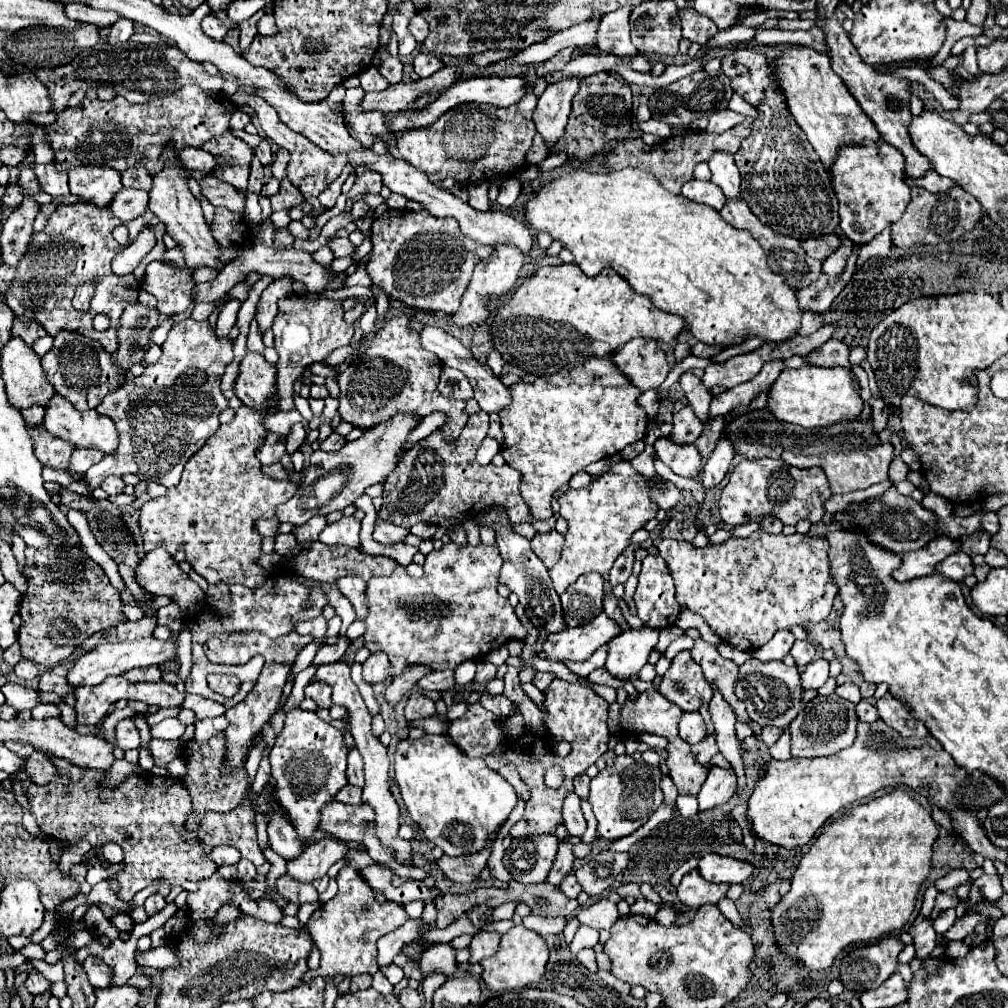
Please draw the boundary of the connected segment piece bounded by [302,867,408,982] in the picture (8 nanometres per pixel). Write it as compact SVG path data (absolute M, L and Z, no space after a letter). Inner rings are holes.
M344 867L338 877L338 895L324 903L320 909L316 909L306 923L318 951L320 951L320 967L318 971L313 971L312 976L308 972L304 974L302 982L311 981L314 977L326 977L326 975L360 975L360 973L376 973L378 963L376 963L376 941L394 931L396 927L404 925L408 919L408 913L404 911L402 905L394 901L378 903L374 899L372 887L358 875L356 869Z

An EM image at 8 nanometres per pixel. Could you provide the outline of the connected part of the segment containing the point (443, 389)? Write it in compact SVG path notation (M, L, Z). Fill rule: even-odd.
M452 367L442 369L438 389L448 399L464 399L466 401L472 397L472 385L468 383L466 375L458 369L452 369Z

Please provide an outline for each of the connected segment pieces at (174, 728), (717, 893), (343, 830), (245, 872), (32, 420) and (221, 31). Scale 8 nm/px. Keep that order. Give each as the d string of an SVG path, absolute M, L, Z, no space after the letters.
M164 719L152 727L152 737L166 741L178 741L182 733L184 733L184 725L178 719Z
M692 869L682 877L682 883L678 885L678 899L684 905L696 909L706 903L718 903L720 899L726 897L728 889L730 889L728 883L720 883L720 885L708 883L702 879L698 869Z
M328 803L322 811L320 829L328 831L342 841L361 841L366 845L370 857L380 863L396 863L396 853L388 849L380 839L376 837L374 829L375 813L368 803L348 805L348 803Z
M242 858L237 864L237 878L241 881L251 881L257 876L255 865L247 859Z
M32 405L32 407L24 409L22 415L24 415L28 425L38 425L42 421L42 417L44 417L44 409L40 409L40 405Z
M212 13L202 19L202 31L212 39L224 39L224 35L228 33L228 27Z

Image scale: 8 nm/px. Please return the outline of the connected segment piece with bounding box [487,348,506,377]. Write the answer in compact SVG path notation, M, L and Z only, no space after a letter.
M492 348L490 354L488 355L487 365L489 365L489 367L497 377L501 376L502 368L505 363L506 361L503 359L501 354L497 350Z

